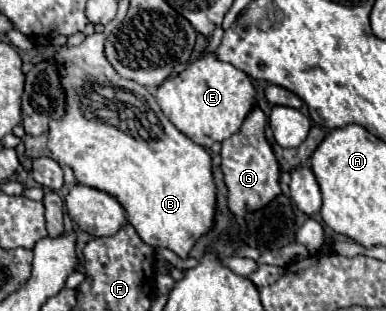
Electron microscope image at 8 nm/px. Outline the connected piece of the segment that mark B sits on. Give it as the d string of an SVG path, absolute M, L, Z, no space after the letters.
M93 33L91 37L85 37L81 45L63 45L49 57L51 63L59 65L67 109L61 119L49 121L47 147L57 163L73 169L77 183L115 197L127 211L127 221L147 245L167 247L181 259L187 259L197 239L213 227L215 185L211 175L211 157L165 117L155 95L147 87L131 79L123 79L111 67L103 53L105 39L107 33Z

